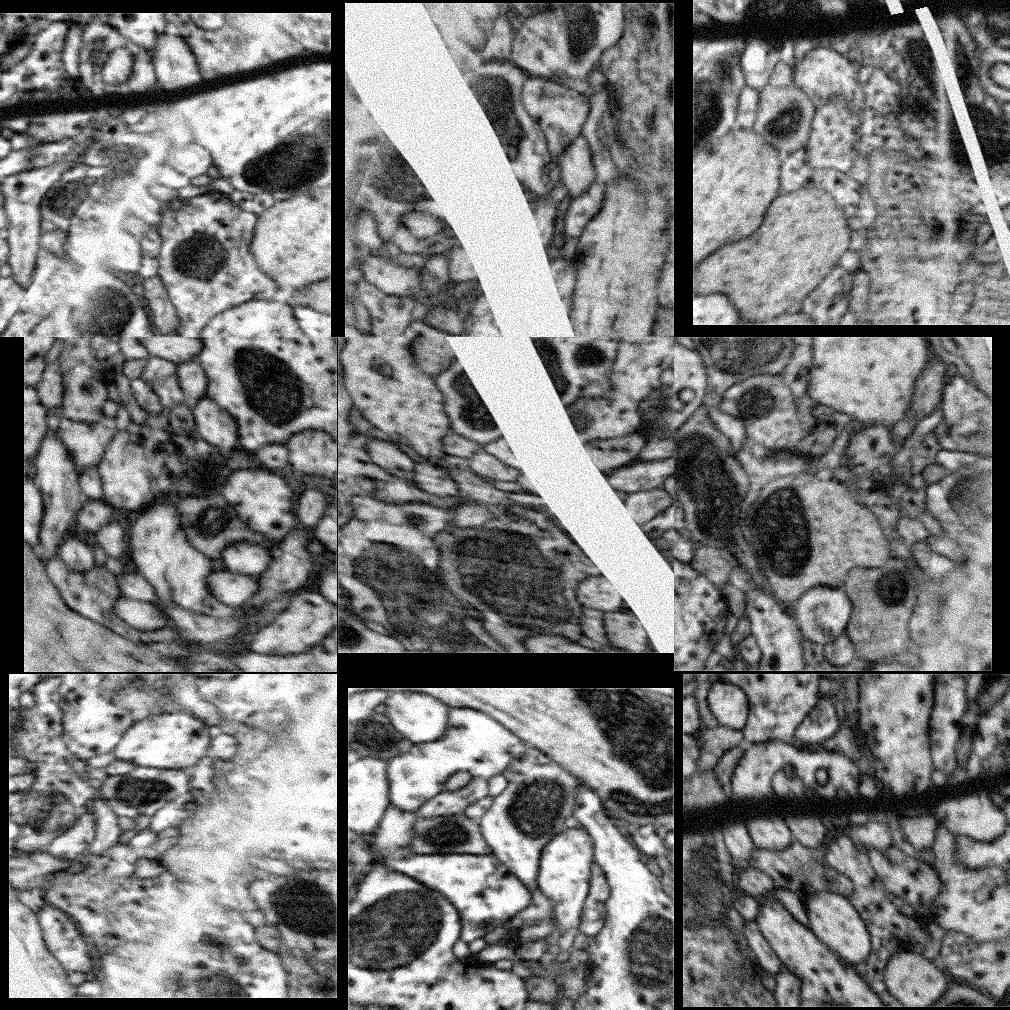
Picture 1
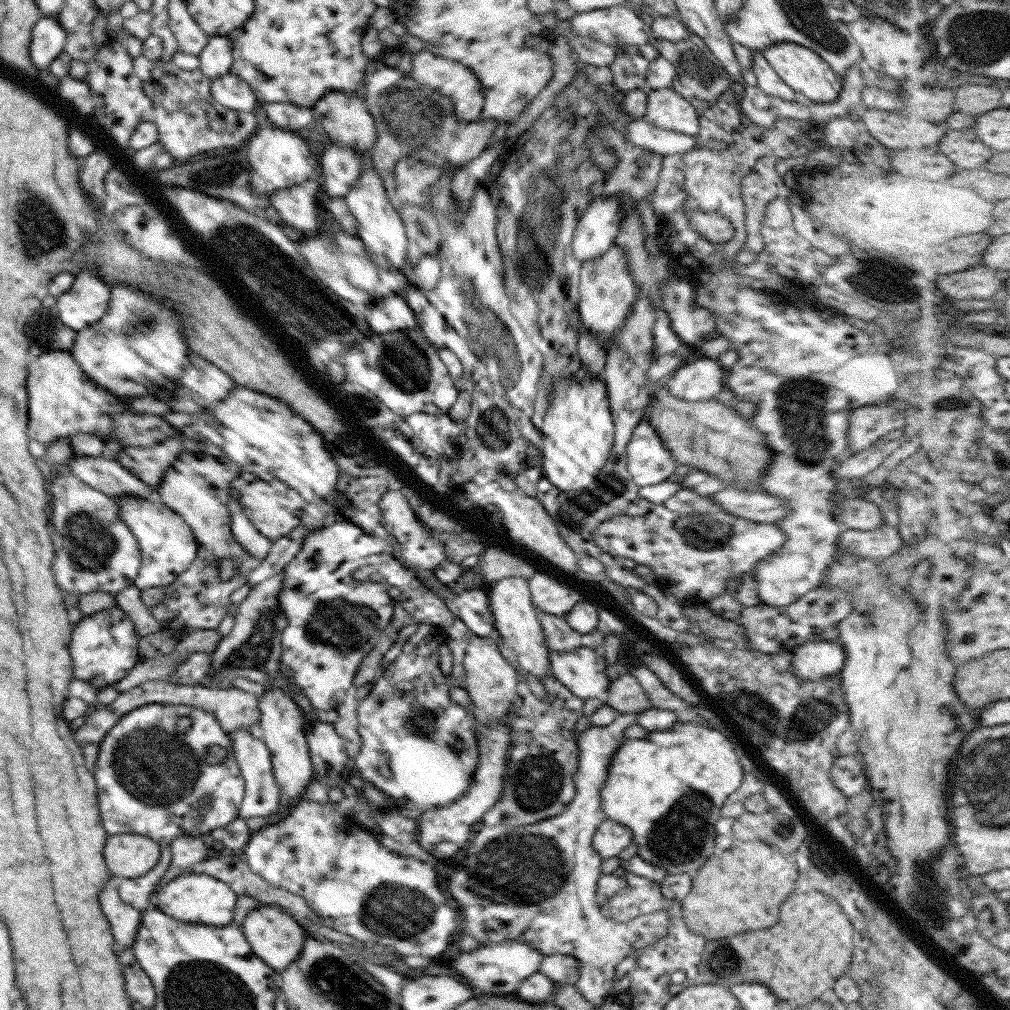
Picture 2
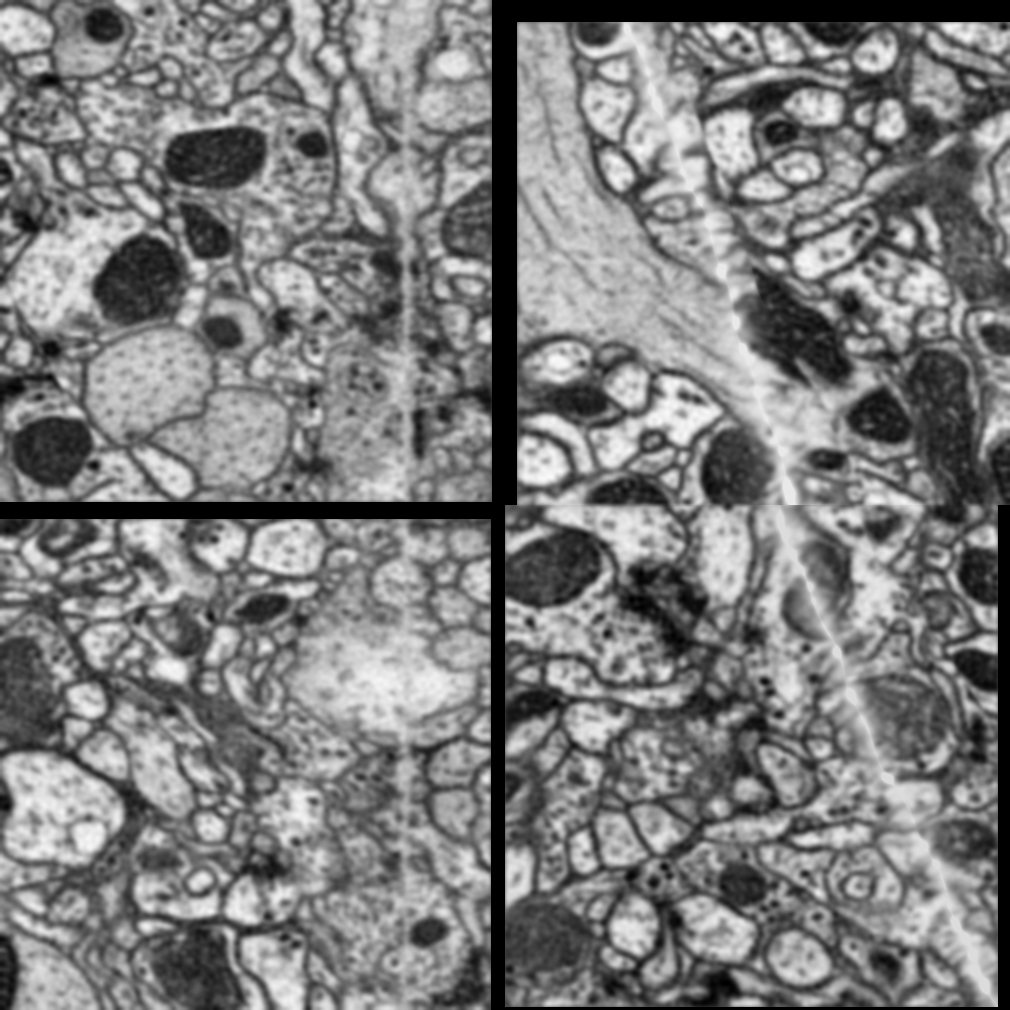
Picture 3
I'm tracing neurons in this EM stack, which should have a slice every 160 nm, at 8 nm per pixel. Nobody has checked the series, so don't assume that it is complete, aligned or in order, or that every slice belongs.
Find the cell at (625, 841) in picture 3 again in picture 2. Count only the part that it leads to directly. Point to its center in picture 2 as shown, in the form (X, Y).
(125, 856)

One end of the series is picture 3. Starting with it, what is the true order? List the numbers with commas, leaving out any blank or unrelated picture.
3, 1, 2

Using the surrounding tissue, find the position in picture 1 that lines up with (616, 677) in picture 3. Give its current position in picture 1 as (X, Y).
(765, 709)

